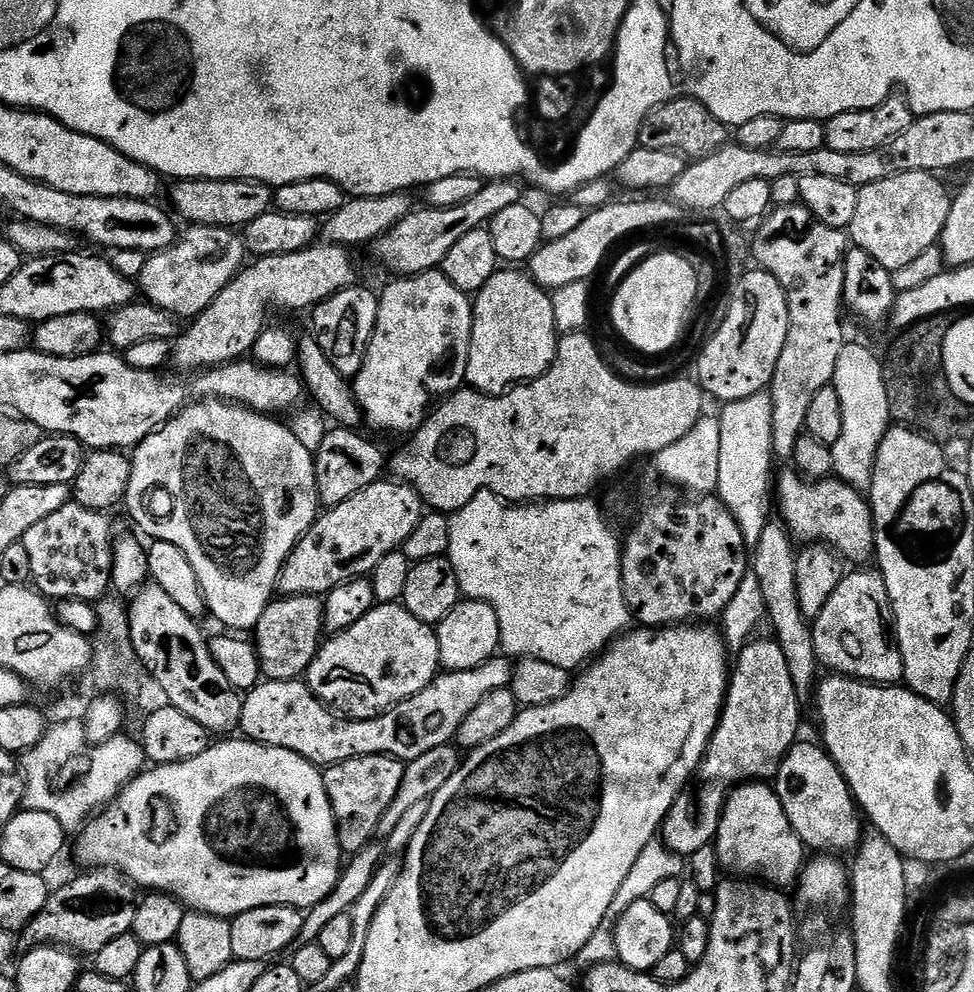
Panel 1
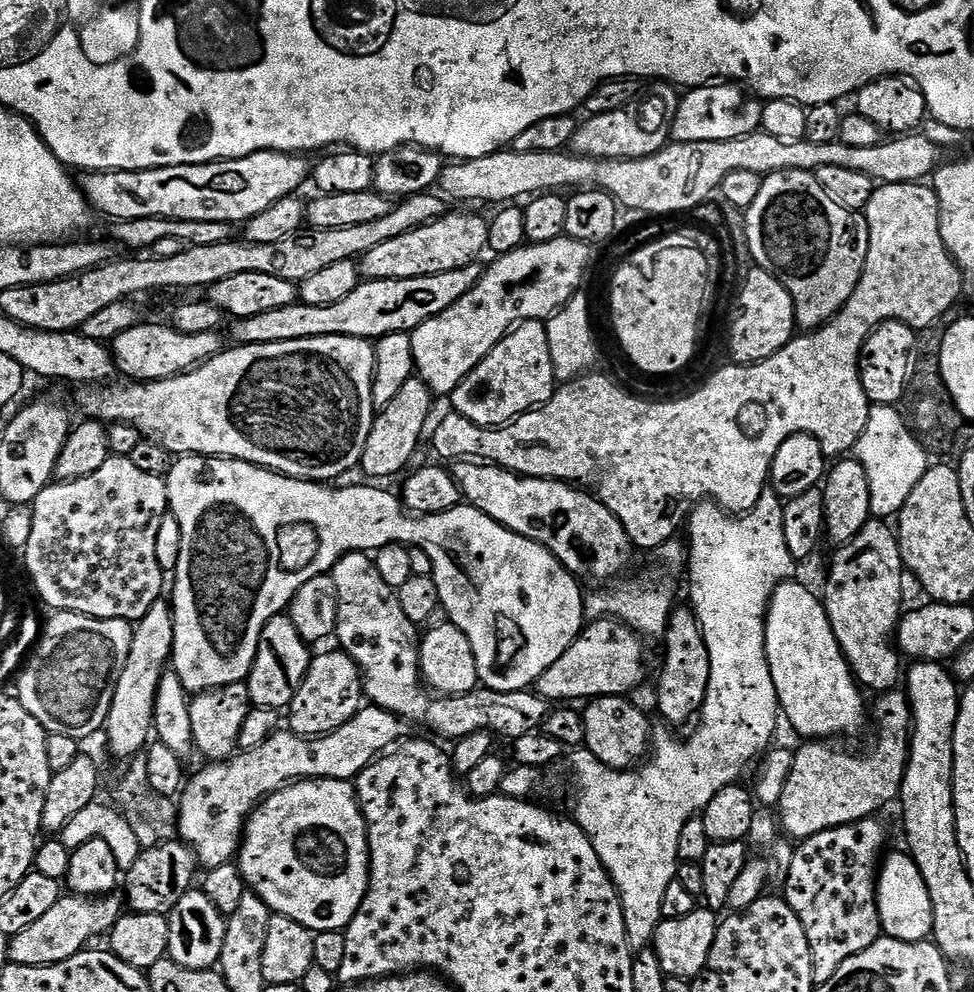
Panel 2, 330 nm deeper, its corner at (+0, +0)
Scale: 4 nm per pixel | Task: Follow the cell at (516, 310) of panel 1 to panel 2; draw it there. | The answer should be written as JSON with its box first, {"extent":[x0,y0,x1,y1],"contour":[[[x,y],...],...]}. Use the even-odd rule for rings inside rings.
{"extent":[450,320,557,428],"contour":[[[521,320],[496,343],[486,358],[482,358],[482,362],[478,362],[478,366],[474,366],[474,370],[470,370],[470,374],[453,390],[450,403],[462,418],[470,418],[470,422],[483,428],[499,428],[542,404],[548,404],[557,387],[547,323]]]}

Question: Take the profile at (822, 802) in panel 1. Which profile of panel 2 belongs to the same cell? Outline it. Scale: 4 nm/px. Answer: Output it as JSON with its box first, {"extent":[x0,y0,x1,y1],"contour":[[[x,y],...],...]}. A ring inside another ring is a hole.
{"extent":[876,851,934,942],"contour":[[[907,851],[890,852],[883,857],[876,878],[876,905],[883,935],[902,942],[928,940],[934,926],[934,914],[930,890],[926,890],[926,882],[922,882],[922,870],[918,870]]]}

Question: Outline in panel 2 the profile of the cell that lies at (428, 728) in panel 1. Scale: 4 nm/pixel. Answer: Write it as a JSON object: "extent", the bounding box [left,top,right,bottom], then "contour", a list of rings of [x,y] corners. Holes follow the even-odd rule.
{"extent":[534,618,646,702],"contour":[[[615,618],[591,621],[570,650],[537,678],[534,690],[549,702],[587,702],[598,696],[628,696],[646,680],[643,643],[627,624]]]}

